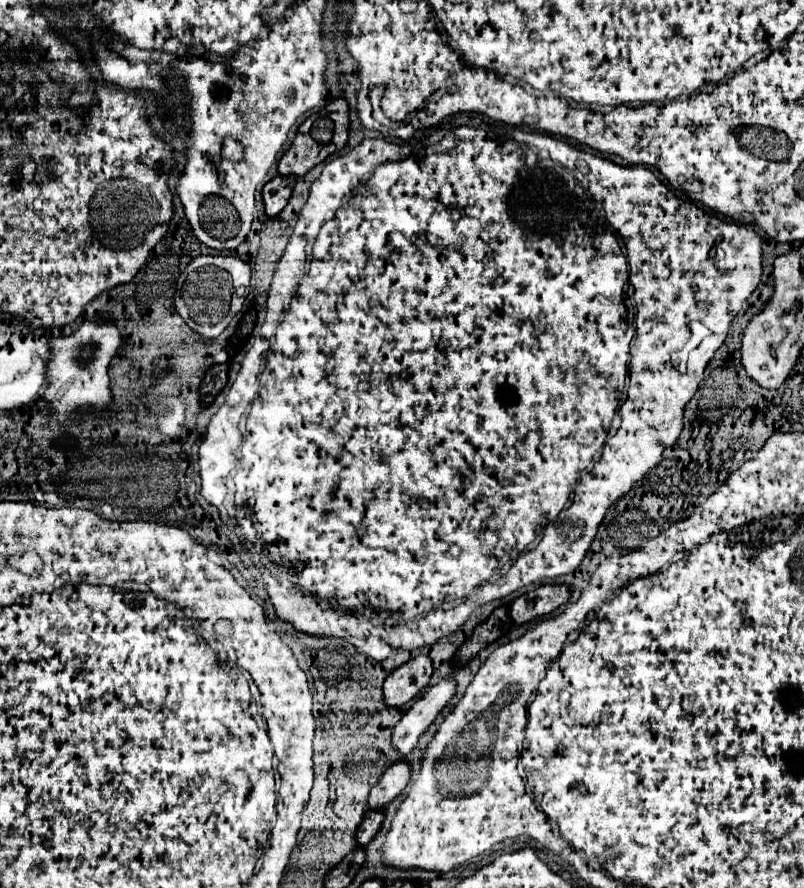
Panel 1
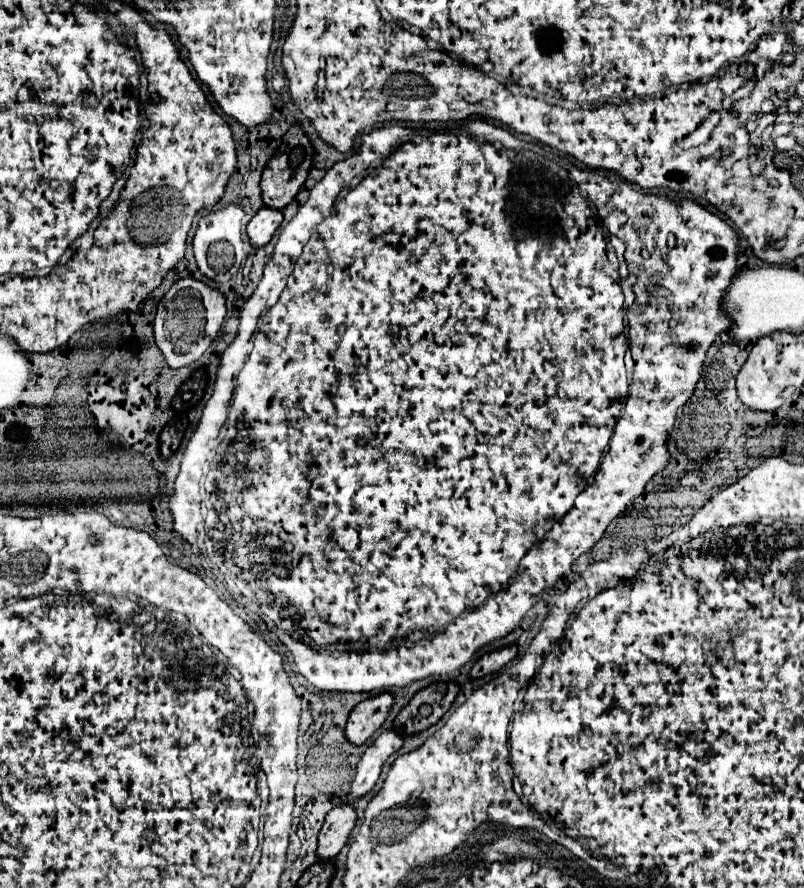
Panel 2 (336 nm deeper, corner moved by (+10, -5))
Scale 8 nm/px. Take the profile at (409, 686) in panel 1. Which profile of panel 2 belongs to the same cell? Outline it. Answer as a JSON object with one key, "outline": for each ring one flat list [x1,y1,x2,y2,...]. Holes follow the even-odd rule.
{"outline":[[381,692,377,696,371,696,359,702,353,708,347,728,345,728,347,740,361,746,385,722,385,718,391,712,393,702,395,702,395,696,391,692]]}

